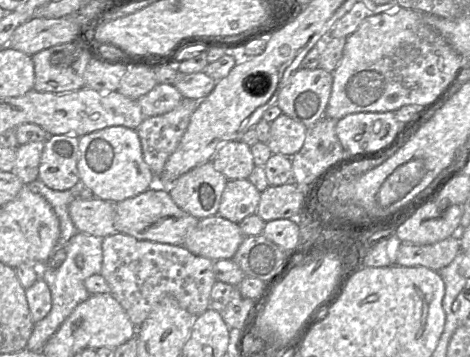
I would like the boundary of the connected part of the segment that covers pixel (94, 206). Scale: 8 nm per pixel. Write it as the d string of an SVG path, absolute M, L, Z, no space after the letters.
M76 198L68 205L68 214L78 232L105 238L116 233L114 205L98 198Z

